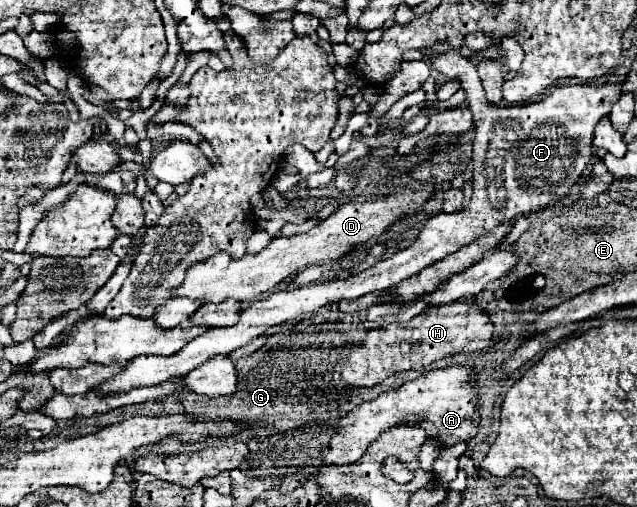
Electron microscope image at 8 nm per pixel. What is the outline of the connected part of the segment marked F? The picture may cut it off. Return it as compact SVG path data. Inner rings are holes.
M429 47L421 49L423 59L431 61L433 67L445 75L447 81L457 81L459 87L465 91L465 105L469 107L469 111L473 113L473 125L475 125L475 141L473 141L473 183L475 183L475 191L471 195L471 201L467 205L465 211L461 213L439 213L435 217L431 217L423 231L419 233L419 237L413 241L411 247L397 251L393 257L379 261L377 265L357 273L357 275L349 275L347 279L335 279L335 281L327 281L327 283L309 283L303 287L297 287L293 291L279 291L279 293L271 293L267 299L255 301L249 309L241 311L239 323L233 327L213 327L207 329L203 335L195 337L191 343L187 343L179 353L169 355L169 357L135 357L117 377L113 377L111 381L105 381L103 385L99 385L97 389L93 389L95 393L119 393L119 391L127 391L139 385L159 385L175 375L187 375L189 371L193 371L195 367L203 365L205 361L217 357L217 355L229 355L231 351L235 351L237 347L249 343L251 339L255 339L257 335L263 335L269 327L273 325L281 325L281 323L297 323L313 313L317 313L321 307L331 305L331 303L339 303L341 299L357 299L363 297L367 293L379 293L385 291L389 287L399 285L401 281L409 279L411 275L417 275L421 269L433 265L435 261L445 259L447 255L459 251L461 247L473 243L475 239L479 239L481 235L493 231L497 225L501 223L509 223L517 217L527 217L531 213L537 213L541 209L553 207L559 201L563 201L563 197L569 193L571 185L577 183L577 179L581 177L581 173L585 171L585 167L591 161L591 147L593 147L593 129L599 123L601 117L607 117L611 113L611 105L621 97L621 83L615 85L567 85L567 87L557 87L553 93L543 95L539 101L531 103L531 105L521 105L521 107L495 107L493 103L487 101L485 91L481 87L481 79L477 75L477 69L471 61L467 61L463 55L455 53L455 51L447 51L447 53L435 53Z

